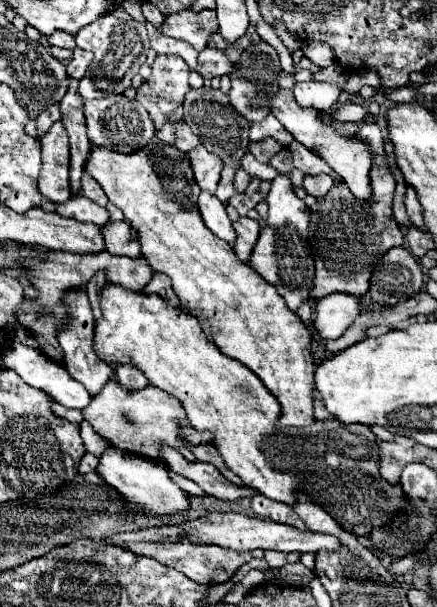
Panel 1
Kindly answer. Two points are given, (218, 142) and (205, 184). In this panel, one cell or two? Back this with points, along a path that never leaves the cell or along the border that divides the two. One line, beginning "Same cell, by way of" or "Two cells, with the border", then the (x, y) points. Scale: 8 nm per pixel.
Two cells, with the border (201, 143), (206, 150), (219, 156), (224, 163), (220, 183), (215, 194)

